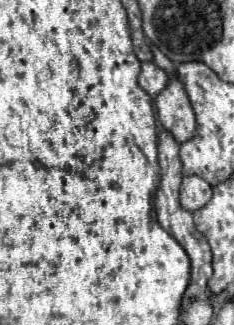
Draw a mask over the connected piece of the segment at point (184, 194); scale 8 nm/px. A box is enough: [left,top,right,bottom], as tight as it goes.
[181,176,211,212]

